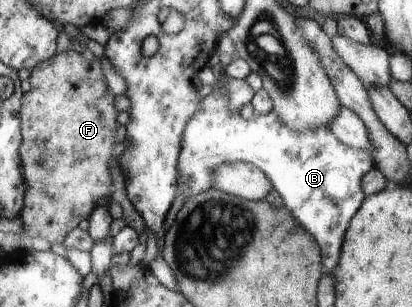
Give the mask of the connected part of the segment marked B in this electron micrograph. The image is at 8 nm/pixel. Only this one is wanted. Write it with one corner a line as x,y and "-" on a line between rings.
215,86
202,104
199,104
198,113
187,122
185,132
182,134
181,152
178,157
179,193
184,193
189,198
209,188
212,189
213,170
223,163
242,161
253,164
268,176
273,190
281,196
284,208
287,208
297,222
302,224
303,229
317,238
317,244
323,256
323,266
329,272
333,272
341,256
341,244
345,240
343,236
366,199
366,194
362,190
362,179
366,173
375,168
373,156
371,153
360,152
346,146
330,129
325,127
299,133
287,127
275,111
254,115
251,119
245,120
239,112
233,113
229,110
227,93
229,92

